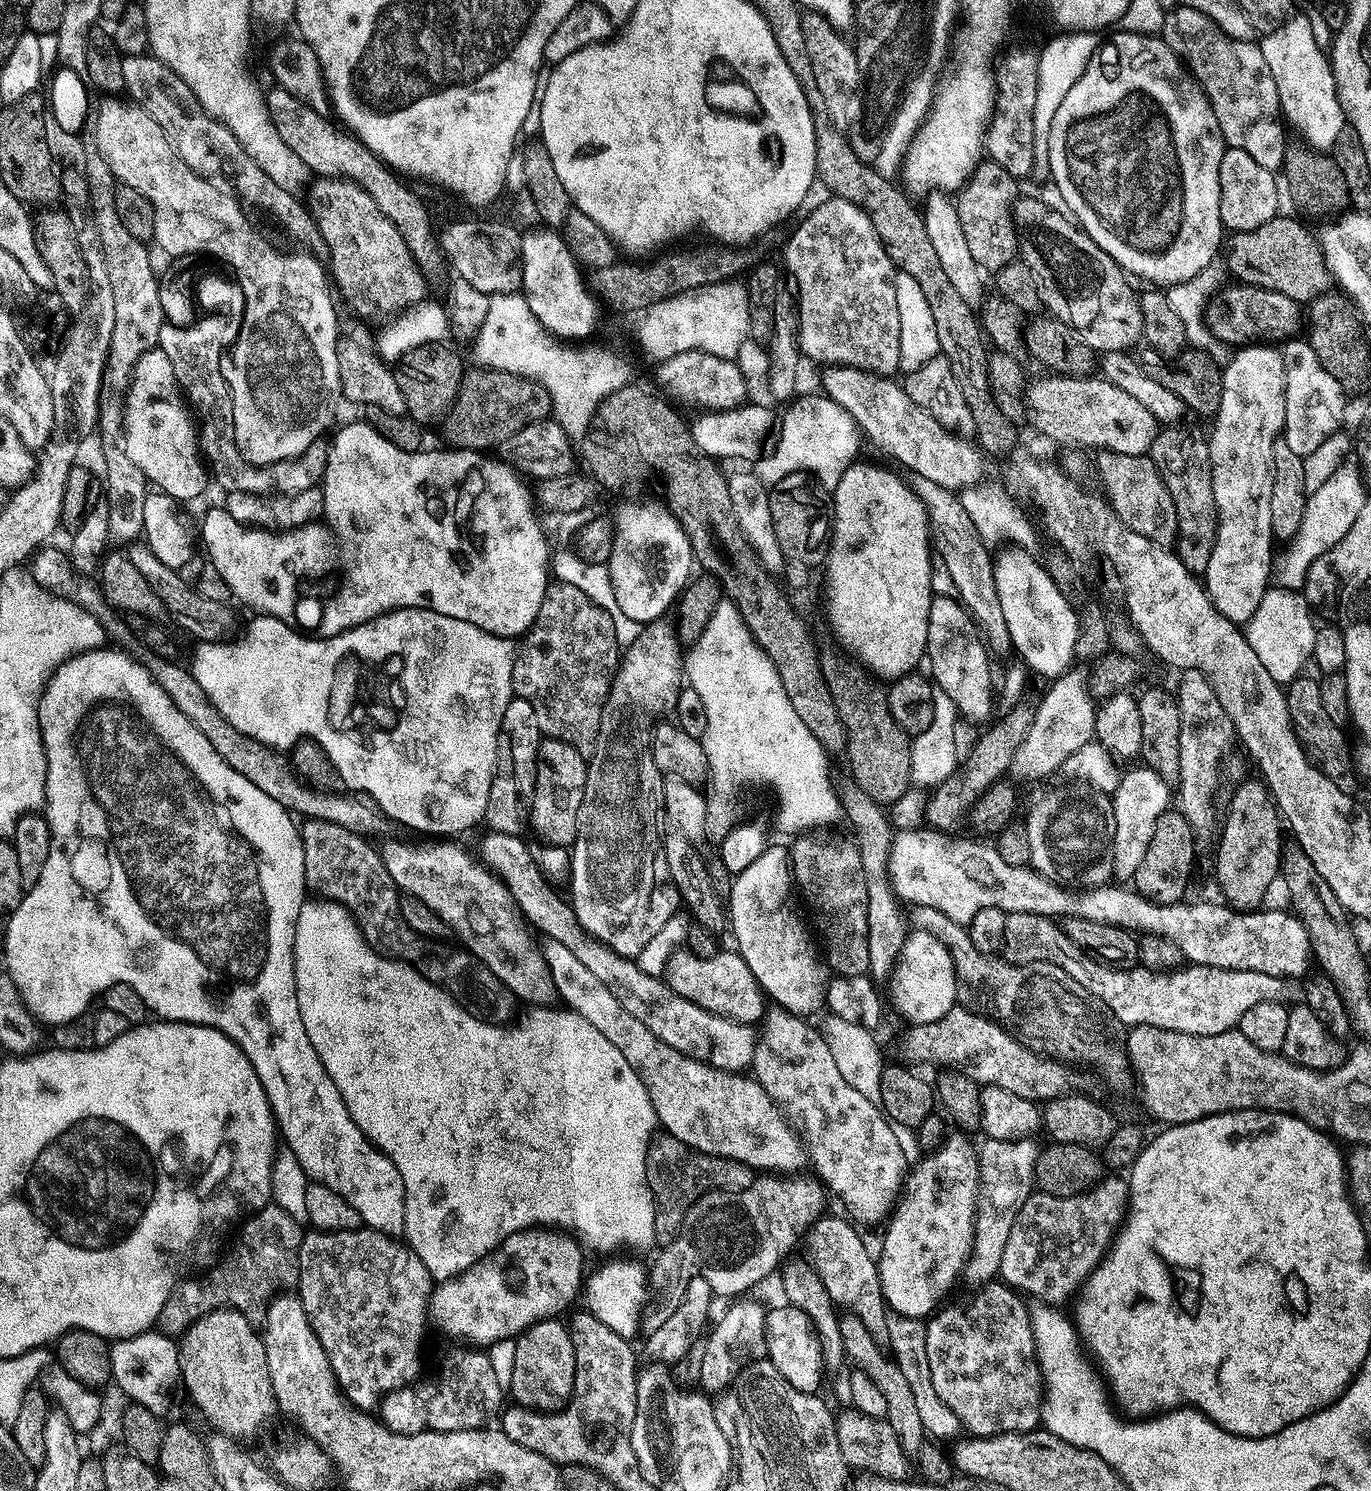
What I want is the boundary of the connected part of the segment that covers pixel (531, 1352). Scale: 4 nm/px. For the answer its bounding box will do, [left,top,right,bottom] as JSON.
[510,1318,576,1414]

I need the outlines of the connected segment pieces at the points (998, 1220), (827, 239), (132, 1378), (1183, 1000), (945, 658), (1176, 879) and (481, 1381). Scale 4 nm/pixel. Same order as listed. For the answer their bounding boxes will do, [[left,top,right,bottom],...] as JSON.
[[962,1139,1038,1285],[784,199,902,377],[111,1330,182,1416],[1075,960,1285,1036],[926,595,992,720],[1134,810,1197,904],[427,1350,506,1432]]

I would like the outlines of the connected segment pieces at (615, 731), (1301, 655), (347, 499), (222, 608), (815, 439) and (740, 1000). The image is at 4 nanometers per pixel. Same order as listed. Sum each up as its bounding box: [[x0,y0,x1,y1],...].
[[570,618,686,957],[1244,586,1316,684],[324,422,550,637],[128,542,236,642],[755,396,860,490],[666,950,766,1025]]

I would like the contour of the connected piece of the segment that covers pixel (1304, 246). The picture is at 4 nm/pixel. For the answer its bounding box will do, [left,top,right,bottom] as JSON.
[1228,214,1334,302]

